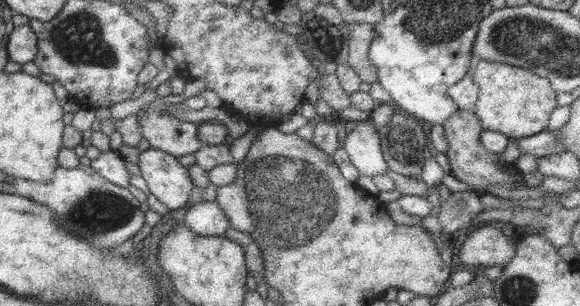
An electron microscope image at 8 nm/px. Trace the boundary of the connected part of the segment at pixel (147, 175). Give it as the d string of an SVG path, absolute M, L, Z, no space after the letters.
M150 147L140 153L138 166L148 184L148 193L152 193L168 209L180 209L190 201L194 181L188 167L182 165L179 158Z

